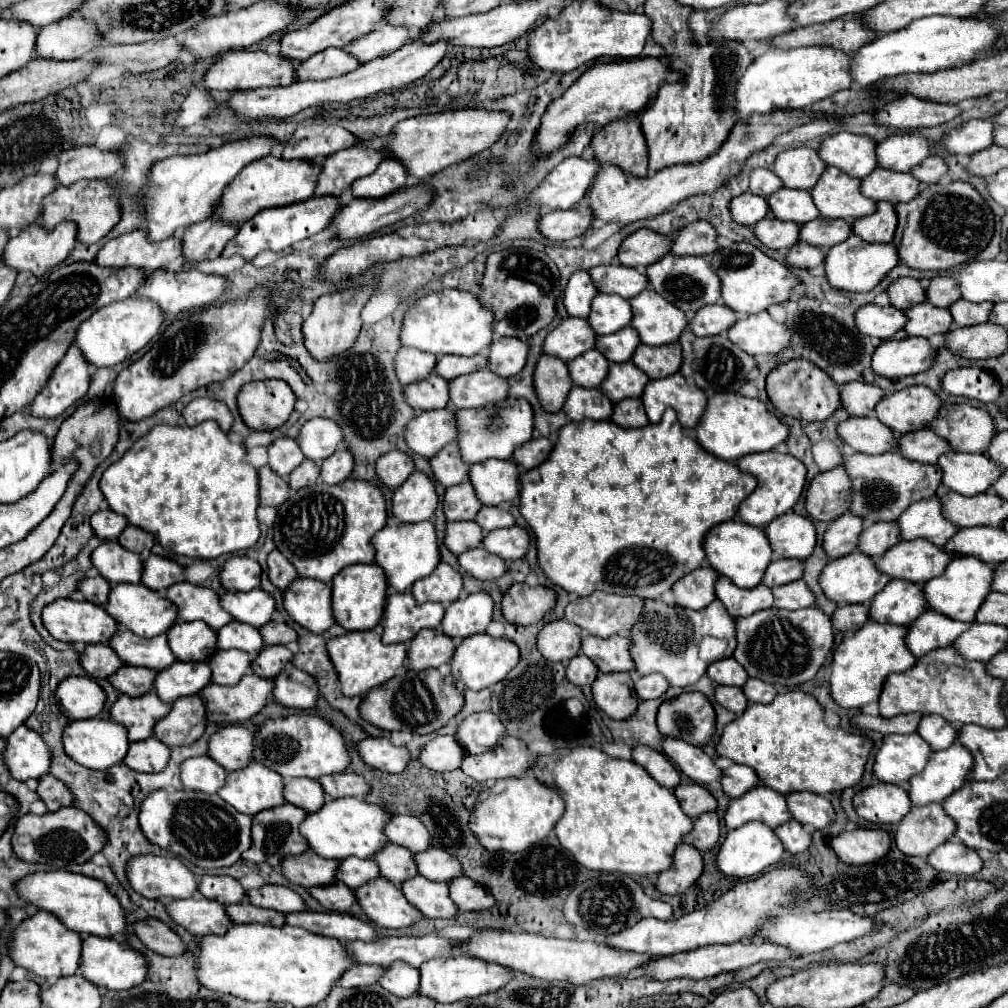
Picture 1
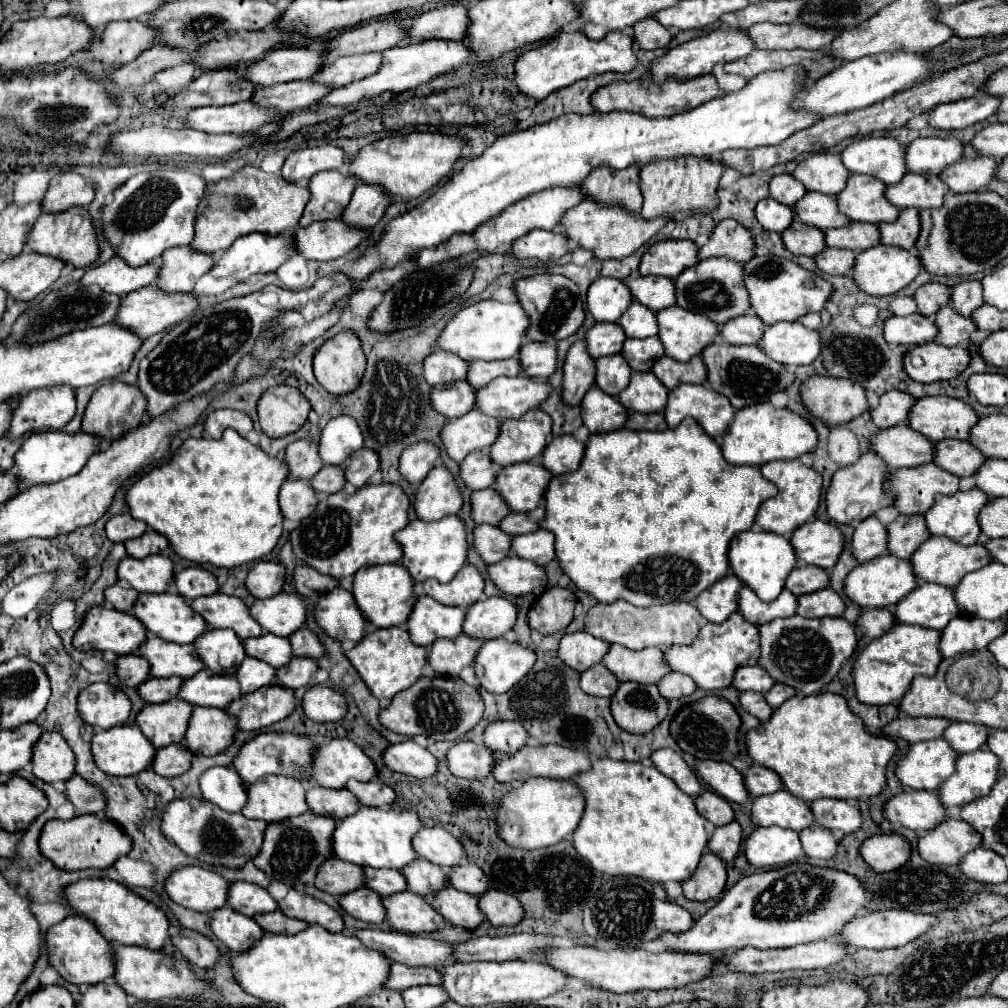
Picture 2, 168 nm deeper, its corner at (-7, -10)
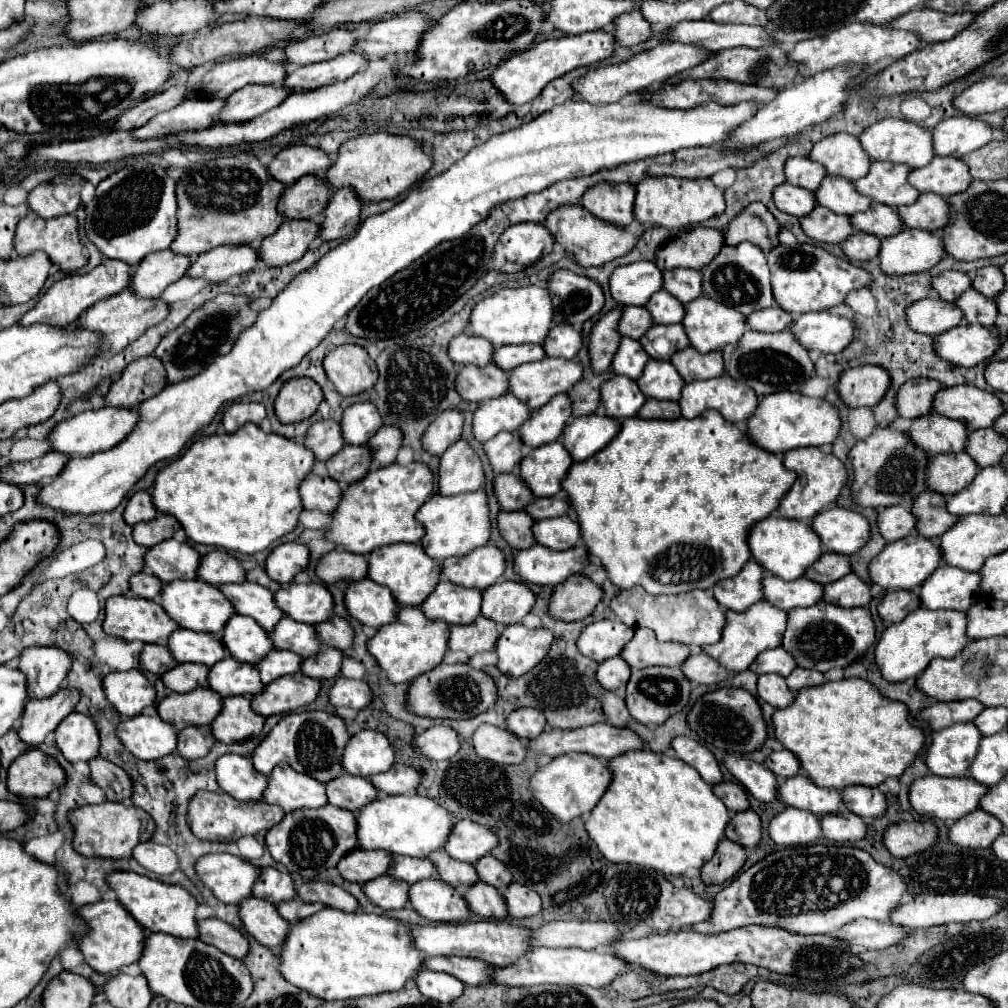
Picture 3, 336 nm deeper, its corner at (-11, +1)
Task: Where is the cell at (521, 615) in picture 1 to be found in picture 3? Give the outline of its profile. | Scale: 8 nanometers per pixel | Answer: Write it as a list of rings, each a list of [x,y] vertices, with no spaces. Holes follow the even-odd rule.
[[[576,574],[576,584],[574,576],[570,576],[554,590],[550,614],[560,620],[584,620],[594,612],[596,604],[602,600],[602,594],[602,588],[588,576]]]

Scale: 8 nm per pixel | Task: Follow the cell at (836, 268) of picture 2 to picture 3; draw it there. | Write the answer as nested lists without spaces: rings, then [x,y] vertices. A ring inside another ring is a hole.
[[[856,232],[842,242],[842,250],[850,260],[874,260],[880,250],[880,238],[868,232]]]

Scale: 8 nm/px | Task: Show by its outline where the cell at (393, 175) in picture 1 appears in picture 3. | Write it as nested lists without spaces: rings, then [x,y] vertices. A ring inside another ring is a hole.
[[[336,190],[322,212],[318,240],[330,242],[350,236],[360,222],[360,208],[362,202],[356,202],[356,194],[350,190]]]

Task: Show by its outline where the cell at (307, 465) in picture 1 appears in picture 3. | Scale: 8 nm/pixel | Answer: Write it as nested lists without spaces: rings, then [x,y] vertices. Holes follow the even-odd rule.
[[[346,444],[338,454],[334,454],[326,462],[330,478],[344,484],[362,480],[368,474],[370,464],[372,464],[372,454],[368,446],[350,446],[350,444]]]

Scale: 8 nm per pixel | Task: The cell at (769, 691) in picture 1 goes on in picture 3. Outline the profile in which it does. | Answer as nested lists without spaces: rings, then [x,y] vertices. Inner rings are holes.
[[[796,668],[788,678],[788,688],[798,692],[802,688],[810,688],[810,686],[818,686],[818,684],[824,684],[826,682],[826,676],[822,672],[816,672],[816,670],[806,670],[806,668]]]

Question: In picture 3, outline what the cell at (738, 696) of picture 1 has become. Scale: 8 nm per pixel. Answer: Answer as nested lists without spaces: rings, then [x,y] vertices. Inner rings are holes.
[[[762,674],[758,678],[758,696],[774,708],[786,708],[796,698],[796,694],[786,686],[786,678],[780,674]]]

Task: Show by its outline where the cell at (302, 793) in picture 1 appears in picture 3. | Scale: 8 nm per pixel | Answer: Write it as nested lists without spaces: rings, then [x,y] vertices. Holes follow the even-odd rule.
[[[342,774],[340,778],[326,784],[328,802],[336,808],[344,808],[350,812],[360,810],[368,802],[374,802],[378,798],[378,790],[372,786],[368,778]]]

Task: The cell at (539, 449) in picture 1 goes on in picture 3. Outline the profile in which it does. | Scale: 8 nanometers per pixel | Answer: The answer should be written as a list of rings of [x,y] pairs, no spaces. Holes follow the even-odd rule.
[[[578,416],[564,428],[562,444],[570,450],[574,462],[586,460],[600,452],[620,430],[620,420],[610,416]]]

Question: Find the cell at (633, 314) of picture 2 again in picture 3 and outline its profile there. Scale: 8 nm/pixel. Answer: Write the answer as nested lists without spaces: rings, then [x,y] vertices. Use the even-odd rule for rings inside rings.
[[[666,290],[652,294],[652,298],[648,300],[646,306],[656,324],[676,324],[676,322],[682,322],[684,314],[686,314],[684,304],[676,296],[668,294]]]

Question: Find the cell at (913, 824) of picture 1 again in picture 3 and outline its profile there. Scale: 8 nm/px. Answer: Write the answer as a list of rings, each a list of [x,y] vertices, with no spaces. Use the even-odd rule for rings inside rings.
[[[982,808],[956,820],[948,832],[950,842],[964,848],[990,848],[1000,834],[1002,824],[996,820],[996,816],[984,812]]]

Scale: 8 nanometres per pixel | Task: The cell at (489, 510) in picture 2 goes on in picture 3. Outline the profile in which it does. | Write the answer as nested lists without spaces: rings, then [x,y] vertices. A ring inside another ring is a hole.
[[[500,474],[494,482],[494,490],[502,510],[524,510],[524,506],[532,504],[536,496],[530,492],[526,482],[518,474]]]

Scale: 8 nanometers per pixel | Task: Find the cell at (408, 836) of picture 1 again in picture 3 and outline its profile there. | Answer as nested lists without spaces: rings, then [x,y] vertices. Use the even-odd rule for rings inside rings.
[[[470,818],[456,822],[452,828],[452,838],[446,842],[446,852],[462,862],[476,864],[482,856],[490,854],[498,846],[496,834]]]

